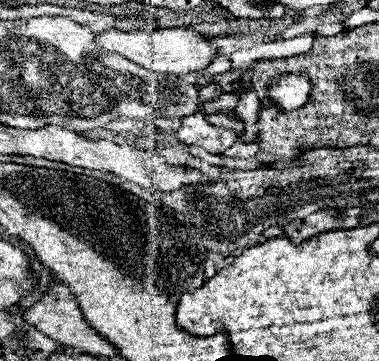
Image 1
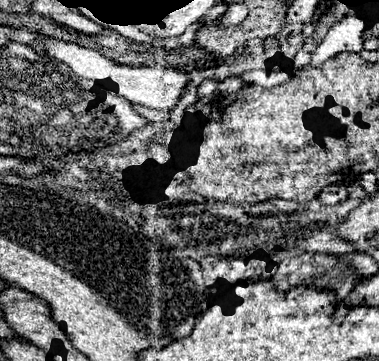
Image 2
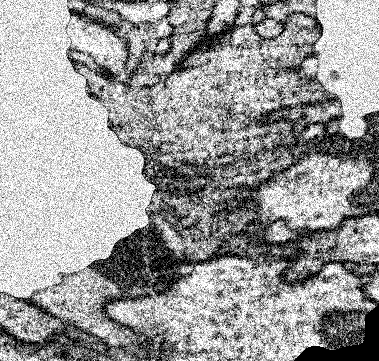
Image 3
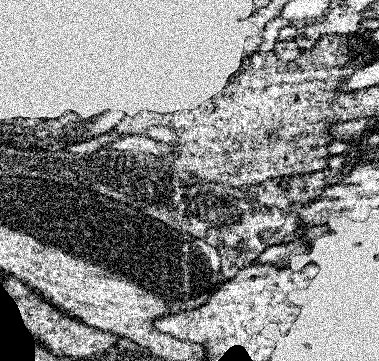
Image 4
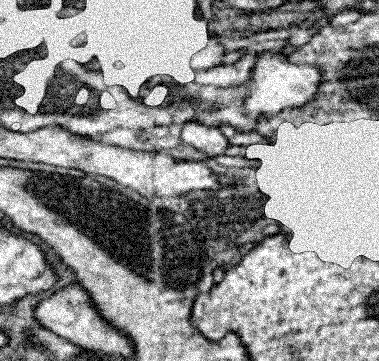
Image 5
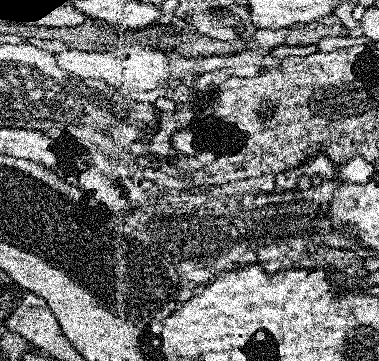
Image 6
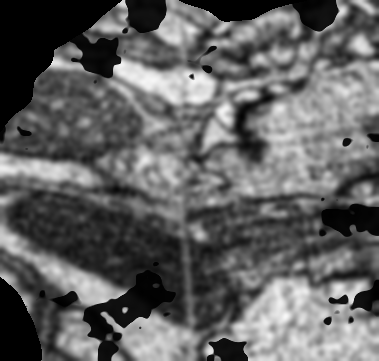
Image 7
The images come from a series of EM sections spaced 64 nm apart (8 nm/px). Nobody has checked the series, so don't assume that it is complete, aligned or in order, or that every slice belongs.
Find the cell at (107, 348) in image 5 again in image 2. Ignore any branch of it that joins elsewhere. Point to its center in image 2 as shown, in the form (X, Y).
(26, 314)

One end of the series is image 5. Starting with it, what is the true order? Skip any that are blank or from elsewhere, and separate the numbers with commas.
5, 1, 6, 7, 2, 4, 3

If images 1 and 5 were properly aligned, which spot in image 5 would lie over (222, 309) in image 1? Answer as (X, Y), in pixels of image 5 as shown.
(229, 314)

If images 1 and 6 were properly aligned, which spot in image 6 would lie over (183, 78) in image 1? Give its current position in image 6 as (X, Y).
(150, 97)

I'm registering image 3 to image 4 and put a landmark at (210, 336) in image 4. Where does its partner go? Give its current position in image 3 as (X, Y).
(181, 327)

